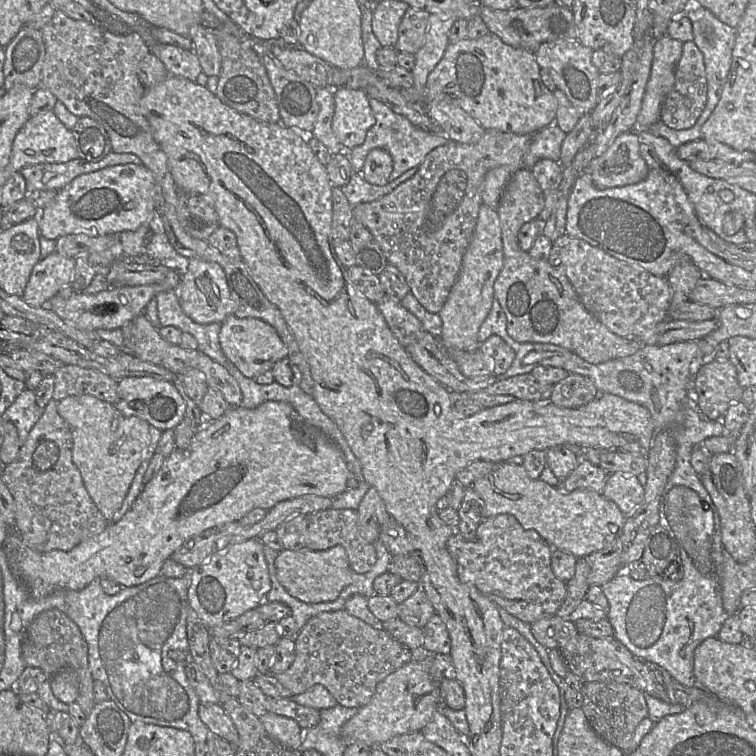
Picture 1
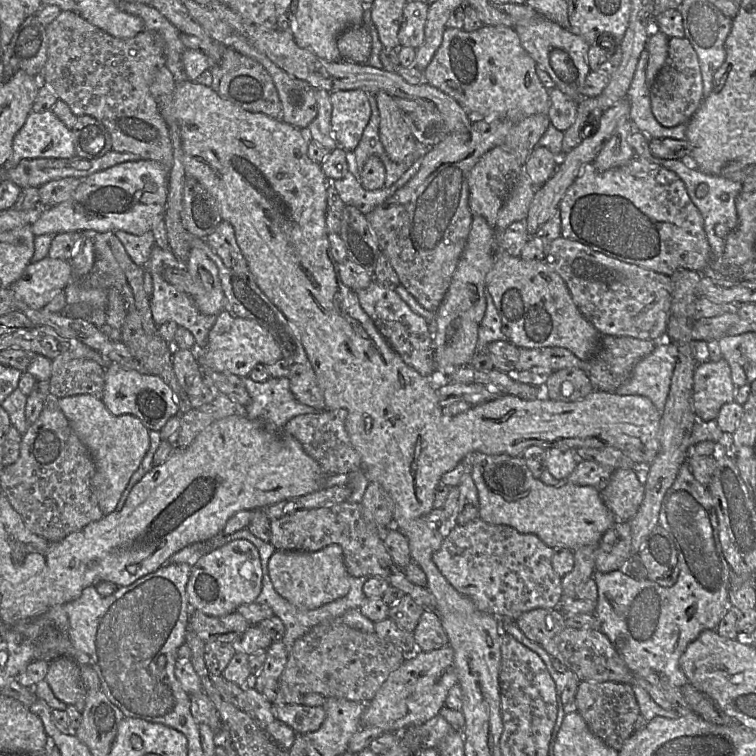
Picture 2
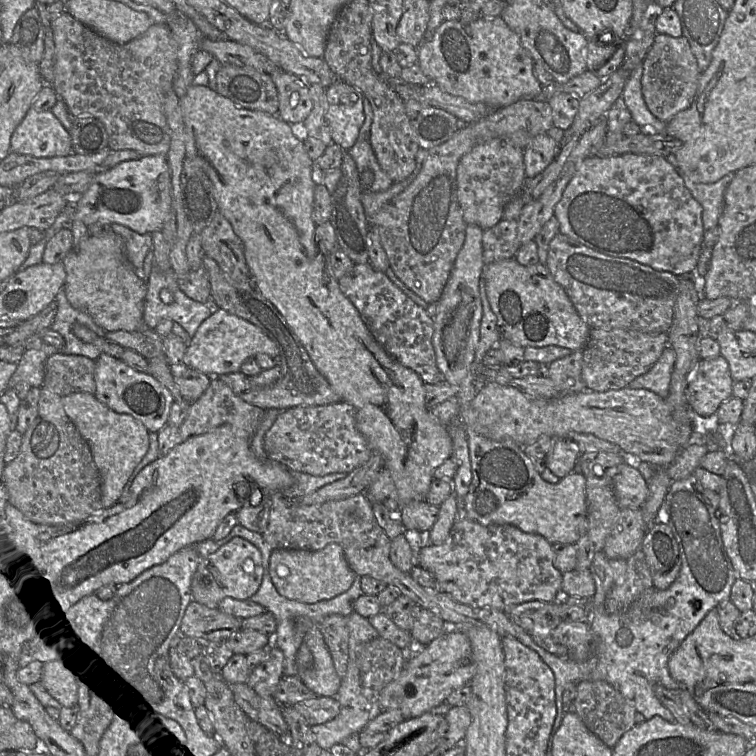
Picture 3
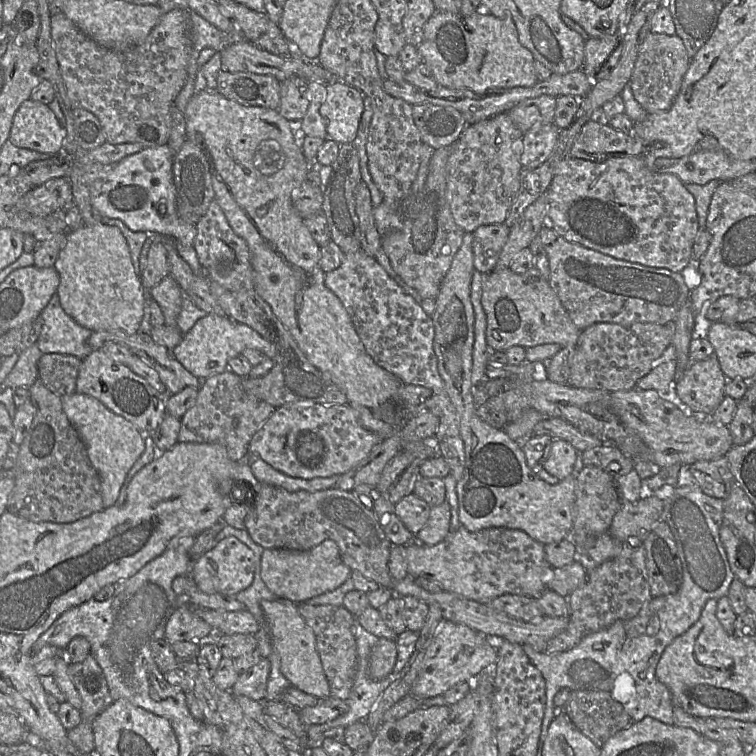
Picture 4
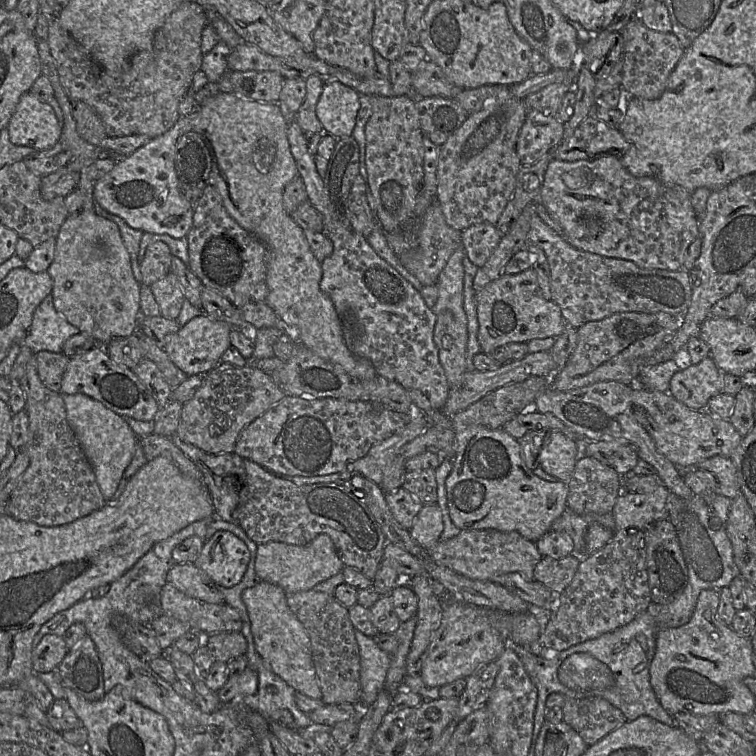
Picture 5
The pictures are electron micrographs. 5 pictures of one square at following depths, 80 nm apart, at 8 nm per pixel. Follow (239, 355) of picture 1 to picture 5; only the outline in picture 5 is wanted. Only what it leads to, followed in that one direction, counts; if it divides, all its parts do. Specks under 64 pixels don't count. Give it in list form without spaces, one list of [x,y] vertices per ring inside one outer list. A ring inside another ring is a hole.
[[[206,314],[197,316],[165,338],[163,350],[171,361],[188,376],[205,375],[221,363],[222,354],[231,346],[230,332],[233,327]]]

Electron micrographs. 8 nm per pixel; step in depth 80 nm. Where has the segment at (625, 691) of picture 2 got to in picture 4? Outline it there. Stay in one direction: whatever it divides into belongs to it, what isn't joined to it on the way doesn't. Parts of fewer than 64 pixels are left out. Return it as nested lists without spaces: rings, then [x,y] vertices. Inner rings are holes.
[[[602,690],[572,691],[567,703],[563,707],[563,712],[599,748],[610,737],[633,723],[622,704],[616,701],[610,692]]]

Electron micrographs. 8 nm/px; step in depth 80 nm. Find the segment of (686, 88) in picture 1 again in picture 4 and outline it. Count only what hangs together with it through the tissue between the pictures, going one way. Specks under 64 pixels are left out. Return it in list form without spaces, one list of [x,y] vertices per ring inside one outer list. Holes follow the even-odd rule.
[[[650,32],[641,44],[629,81],[634,98],[648,114],[667,111],[673,105],[682,86],[691,59],[678,35]]]

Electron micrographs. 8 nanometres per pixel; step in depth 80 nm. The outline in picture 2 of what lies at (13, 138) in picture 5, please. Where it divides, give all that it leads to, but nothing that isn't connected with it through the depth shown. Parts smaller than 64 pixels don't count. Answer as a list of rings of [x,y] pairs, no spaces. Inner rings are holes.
[[[52,110],[31,111],[13,139],[11,157],[2,167],[11,170],[23,159],[72,158],[75,153],[72,130]]]

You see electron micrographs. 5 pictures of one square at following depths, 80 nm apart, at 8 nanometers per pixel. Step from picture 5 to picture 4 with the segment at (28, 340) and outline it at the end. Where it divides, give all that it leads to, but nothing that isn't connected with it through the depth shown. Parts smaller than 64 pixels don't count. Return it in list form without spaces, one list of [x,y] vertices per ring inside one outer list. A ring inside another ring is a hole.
[[[57,293],[53,294],[40,317],[43,326],[35,344],[42,353],[72,355],[82,360],[94,350],[87,343],[93,331],[79,325],[64,311]]]

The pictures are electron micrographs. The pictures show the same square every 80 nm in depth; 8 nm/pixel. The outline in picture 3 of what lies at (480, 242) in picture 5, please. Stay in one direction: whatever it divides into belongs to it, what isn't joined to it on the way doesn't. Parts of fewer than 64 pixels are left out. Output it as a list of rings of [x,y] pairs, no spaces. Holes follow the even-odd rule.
[[[501,220],[484,230],[482,237],[483,261],[485,265],[514,258],[520,243],[517,238],[517,220]]]

